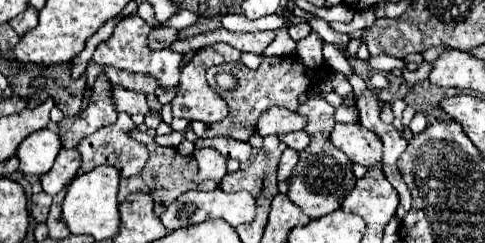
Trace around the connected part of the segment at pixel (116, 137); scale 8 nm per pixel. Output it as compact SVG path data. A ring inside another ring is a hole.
M118 114L118 120L116 120L114 126L110 124L108 128L100 128L100 130L94 132L92 136L80 140L78 150L80 150L80 154L82 154L82 166L80 166L78 174L88 172L88 170L94 170L94 168L100 166L100 164L112 164L112 166L118 168L118 172L120 172L122 176L136 176L136 174L144 168L144 164L146 164L146 160L148 160L148 150L146 150L142 144L138 144L136 140L132 140L132 138L128 136L128 132L132 132L134 128L136 128L136 124L132 122L130 116Z

